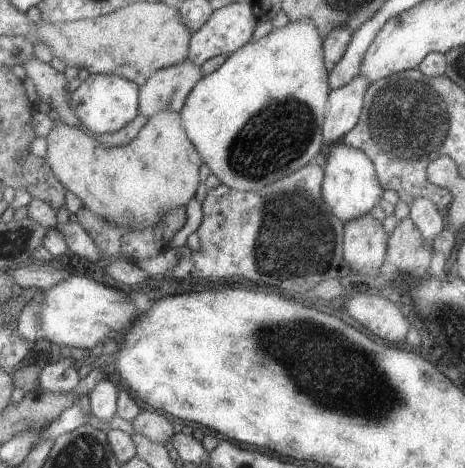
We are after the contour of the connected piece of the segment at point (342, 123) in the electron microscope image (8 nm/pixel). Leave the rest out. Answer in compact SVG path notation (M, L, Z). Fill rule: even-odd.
M357 75L346 85L330 89L328 111L325 113L322 126L324 151L331 144L341 141L345 133L358 123L364 96L370 84L367 77Z

